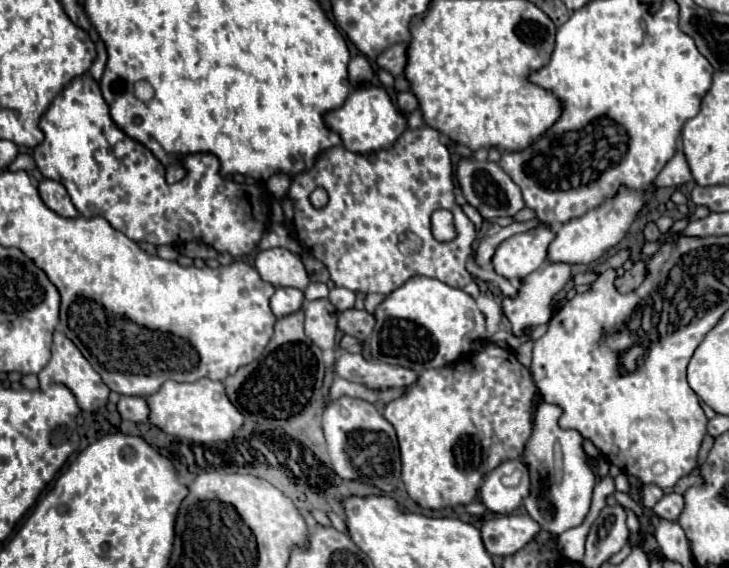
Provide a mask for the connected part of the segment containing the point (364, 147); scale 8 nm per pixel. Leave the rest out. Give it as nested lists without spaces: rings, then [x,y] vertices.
[[[380,85],[354,89],[342,107],[332,109],[324,115],[324,123],[328,129],[340,135],[342,145],[348,151],[360,153],[360,155],[368,155],[372,151],[390,147],[406,131],[406,117],[398,111],[398,107],[392,103],[384,87]]]

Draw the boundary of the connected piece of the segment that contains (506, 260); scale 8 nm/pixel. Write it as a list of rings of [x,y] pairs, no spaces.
[[[534,227],[504,239],[492,255],[494,271],[506,279],[524,279],[546,263],[550,239],[554,239],[554,233],[546,227]]]

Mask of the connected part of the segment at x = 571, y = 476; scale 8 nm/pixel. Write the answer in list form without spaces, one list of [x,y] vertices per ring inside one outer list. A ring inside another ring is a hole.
[[[540,401],[532,419],[532,433],[524,445],[520,461],[530,473],[530,495],[524,497],[528,515],[544,529],[560,535],[572,527],[578,527],[590,511],[592,491],[596,475],[592,473],[586,453],[582,449],[584,437],[574,429],[560,429],[558,417],[562,409],[558,405]]]

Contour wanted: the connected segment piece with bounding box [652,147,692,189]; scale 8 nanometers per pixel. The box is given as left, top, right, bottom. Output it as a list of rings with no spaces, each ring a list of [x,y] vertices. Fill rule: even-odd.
[[[678,147],[676,155],[664,165],[664,169],[654,179],[652,187],[658,189],[658,187],[670,187],[670,185],[684,185],[688,181],[692,181],[692,173],[690,173],[690,167],[686,163],[682,149]]]

